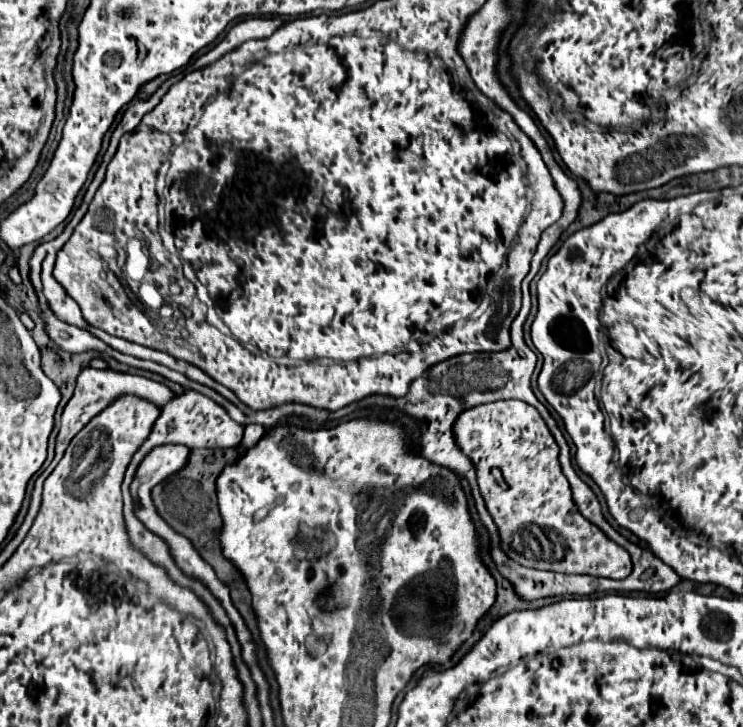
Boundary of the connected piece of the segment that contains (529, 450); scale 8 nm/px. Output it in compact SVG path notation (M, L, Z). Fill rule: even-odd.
M513 399L465 409L465 413L459 413L455 419L453 437L459 449L475 465L479 491L497 525L501 549L513 561L531 569L609 579L625 579L631 573L631 555L621 545L615 545L599 527L591 525L579 509L575 509L571 485L559 469L559 445L531 405ZM529 523L537 523L545 531L557 531L565 545L563 557L537 555L531 553L531 549L515 549L513 535L521 529L521 525Z

